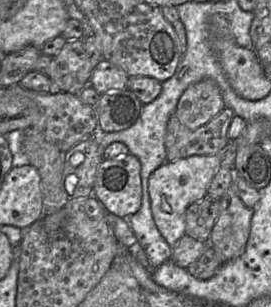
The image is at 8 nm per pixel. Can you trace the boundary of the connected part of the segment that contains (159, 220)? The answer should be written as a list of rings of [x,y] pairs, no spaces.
[[[224,152],[213,155],[194,155],[176,161],[166,161],[149,178],[149,195],[152,213],[163,237],[170,246],[185,235],[186,211],[192,204],[201,201],[209,184],[221,167]]]

